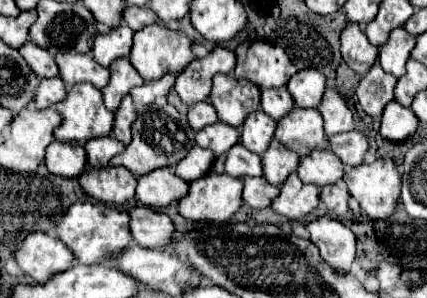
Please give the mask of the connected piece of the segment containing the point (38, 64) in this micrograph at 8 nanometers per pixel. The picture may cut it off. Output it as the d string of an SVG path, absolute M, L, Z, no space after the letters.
M27 41L23 47L19 47L19 53L39 79L59 75L59 69L55 67L55 59L47 51L43 51L41 47L35 47L35 43Z

